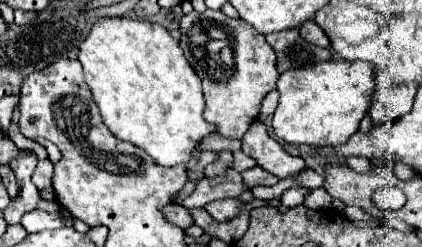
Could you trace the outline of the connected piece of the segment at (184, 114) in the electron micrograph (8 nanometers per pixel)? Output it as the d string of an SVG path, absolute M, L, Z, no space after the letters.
M103 17L89 29L89 35L81 41L79 61L85 71L85 83L89 85L93 99L99 105L105 125L119 139L131 141L133 145L145 149L155 163L173 167L181 161L189 161L199 139L215 131L215 125L203 119L205 101L201 93L201 79L187 63L179 43L163 25L145 19Z

